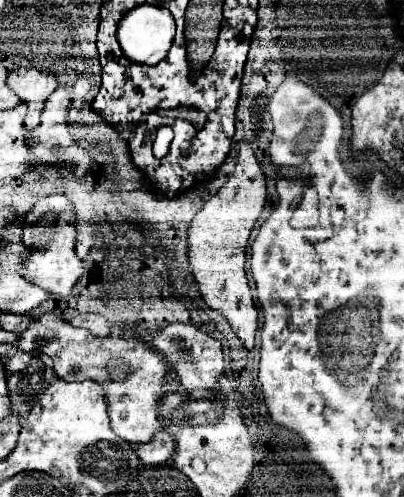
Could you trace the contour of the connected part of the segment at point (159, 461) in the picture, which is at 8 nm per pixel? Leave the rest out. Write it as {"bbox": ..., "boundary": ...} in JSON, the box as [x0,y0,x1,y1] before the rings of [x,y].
{"bbox":[134,432,174,466],"boundary":[[[156,432],[150,442],[144,444],[136,444],[134,446],[138,458],[146,464],[146,466],[162,466],[164,462],[168,462],[174,454],[174,440],[170,438],[168,432]]]}

